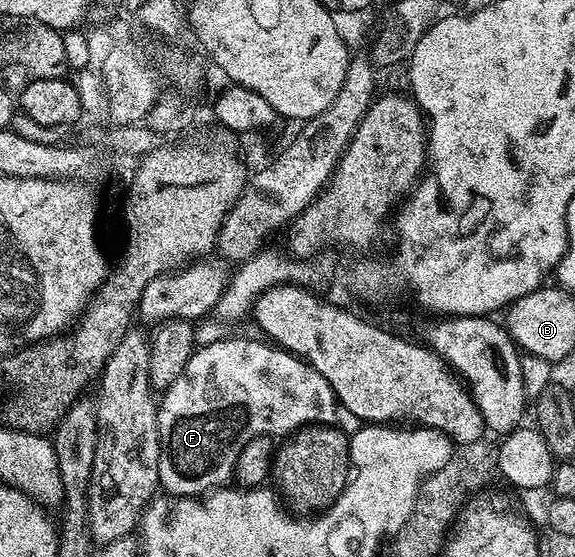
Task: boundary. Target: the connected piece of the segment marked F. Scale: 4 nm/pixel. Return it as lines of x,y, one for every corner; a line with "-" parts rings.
231,337
197,346
190,361
186,361
186,369
182,369
180,376
163,392
158,406
160,487
169,495
193,497
223,488
227,484
224,482
235,476
236,462
242,449
246,449
246,445
250,445
250,441
259,435
288,437
301,428
332,425
337,422
338,412
334,389
330,389
326,377
322,377
318,369
291,351
285,351
283,347
243,337

